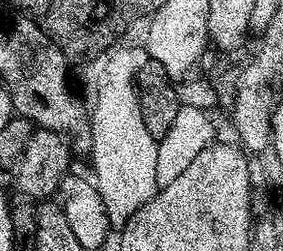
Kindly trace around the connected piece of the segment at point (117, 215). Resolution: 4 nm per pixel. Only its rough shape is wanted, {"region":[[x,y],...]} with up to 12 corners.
{"region":[[146,47],[106,53],[90,109],[93,183],[112,229],[159,191],[135,75]]}

